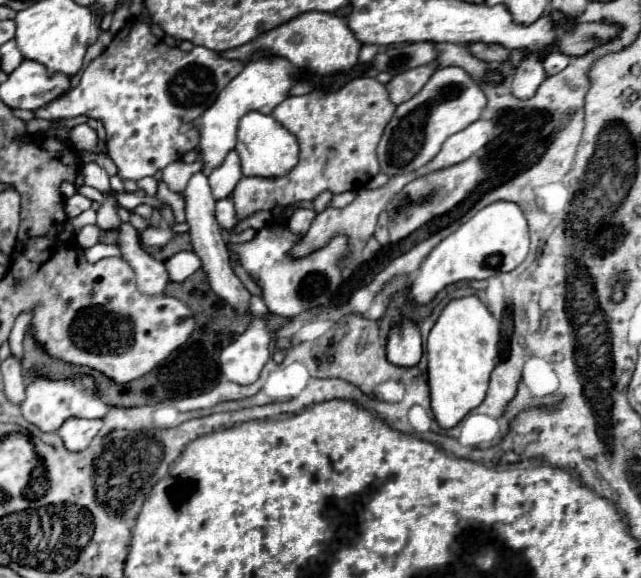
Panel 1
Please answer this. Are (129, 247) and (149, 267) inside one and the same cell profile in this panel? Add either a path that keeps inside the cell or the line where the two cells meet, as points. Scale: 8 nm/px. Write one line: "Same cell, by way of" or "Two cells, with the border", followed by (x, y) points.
Same cell, by way of (139, 259)

